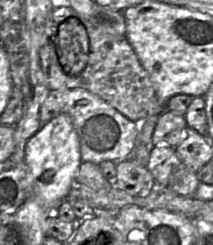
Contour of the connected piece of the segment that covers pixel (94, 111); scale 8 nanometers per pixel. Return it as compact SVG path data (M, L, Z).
M83 88L55 90L63 113L68 114L80 142L82 162L100 165L104 161L118 163L127 158L136 147L138 125L125 117L101 97Z

